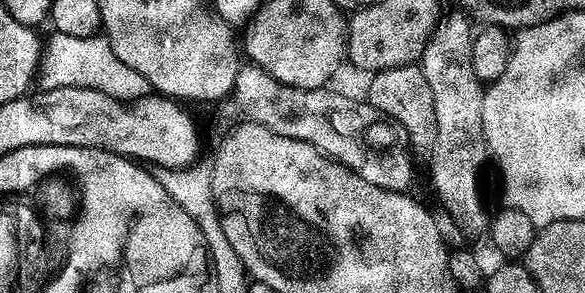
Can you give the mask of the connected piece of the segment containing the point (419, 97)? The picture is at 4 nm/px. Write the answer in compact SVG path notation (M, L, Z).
M405 64L389 68L373 73L369 80L370 105L404 126L410 139L411 153L415 157L428 158L436 146L436 106L432 98L432 86L428 86L428 78L424 78L421 67L418 64Z

